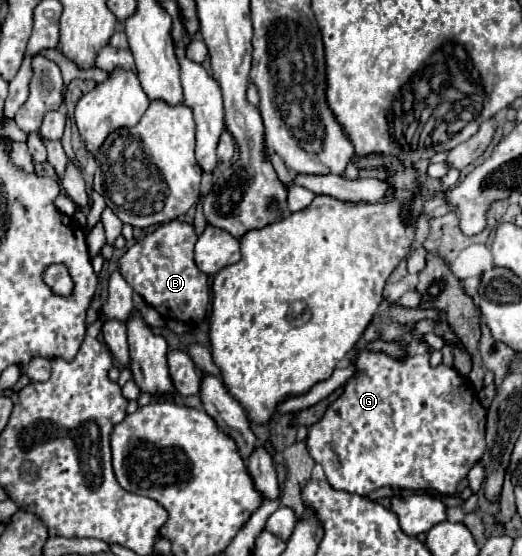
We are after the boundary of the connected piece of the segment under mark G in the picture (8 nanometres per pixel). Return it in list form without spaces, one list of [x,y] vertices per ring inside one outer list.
[[[423,320],[415,326],[407,344],[407,360],[399,362],[387,354],[363,350],[355,362],[359,374],[345,384],[343,394],[327,408],[323,418],[309,428],[307,450],[325,470],[327,482],[335,490],[365,496],[377,488],[393,486],[407,490],[427,490],[437,494],[455,494],[461,478],[485,452],[485,408],[469,388],[463,376],[453,368],[429,366],[429,350],[419,340],[431,332],[435,322]]]

